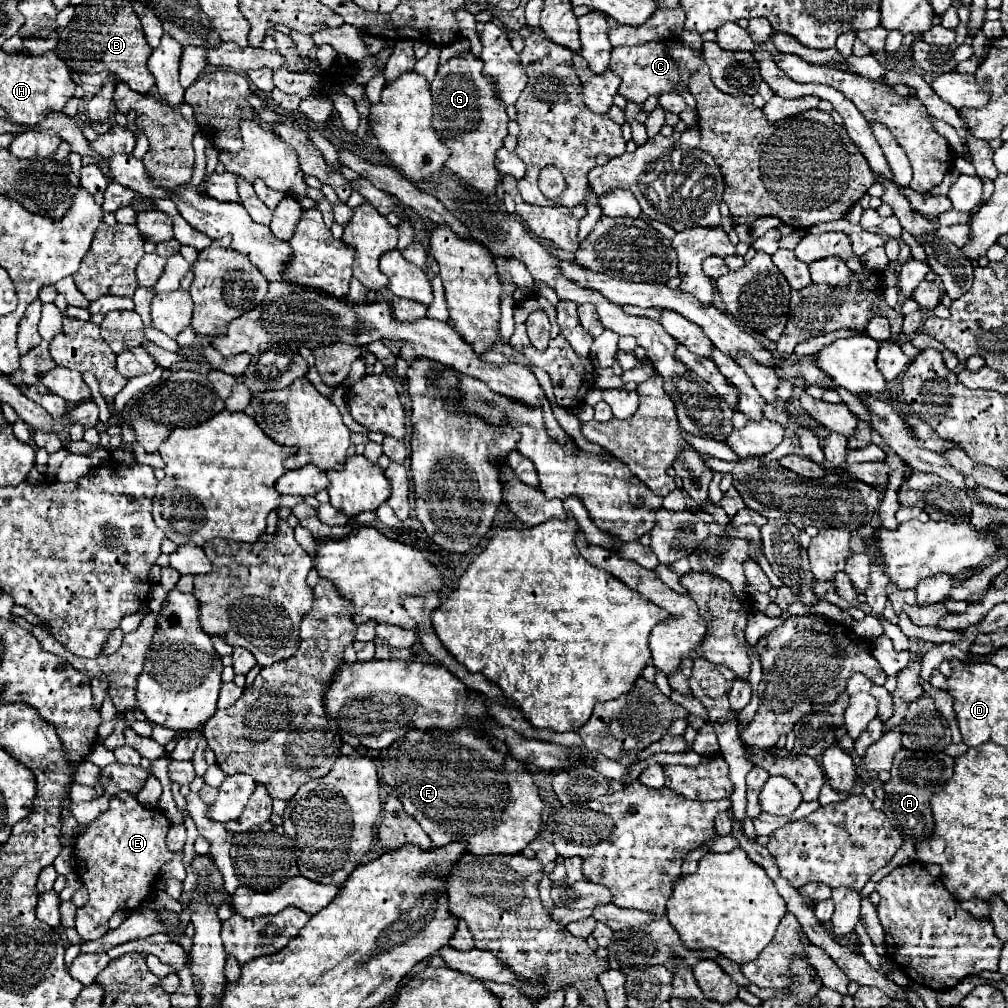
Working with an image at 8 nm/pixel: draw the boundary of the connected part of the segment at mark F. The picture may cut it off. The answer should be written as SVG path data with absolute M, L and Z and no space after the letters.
M408 731L404 739L392 743L386 751L372 751L370 755L380 771L380 777L392 787L392 793L398 797L420 827L428 833L434 847L448 845L452 841L464 841L466 849L474 855L502 853L516 855L522 853L538 835L542 827L542 797L538 787L532 781L532 775L526 771L524 763L502 757L498 751L490 749L490 743L476 735L476 731Z

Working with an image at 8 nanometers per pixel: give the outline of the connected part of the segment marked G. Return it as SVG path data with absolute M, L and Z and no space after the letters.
M470 53L454 57L438 67L430 85L434 97L432 125L438 131L442 143L450 149L446 167L462 177L468 185L476 187L482 195L494 195L500 181L500 171L494 165L496 151L502 147L502 141L508 135L510 119L506 115L506 107L494 97L482 67L484 63Z

